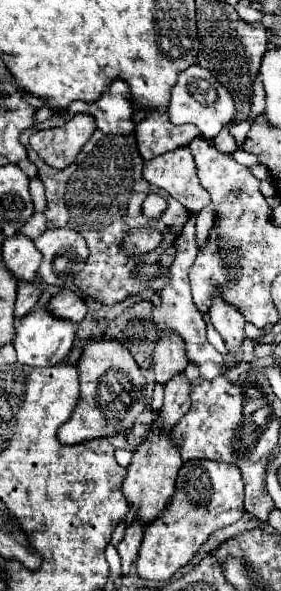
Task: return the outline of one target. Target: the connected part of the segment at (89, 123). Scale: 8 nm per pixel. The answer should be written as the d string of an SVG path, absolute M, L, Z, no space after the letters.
M75 115L63 127L59 127L59 159L43 159L55 169L65 169L71 165L95 131L95 119L91 115Z

